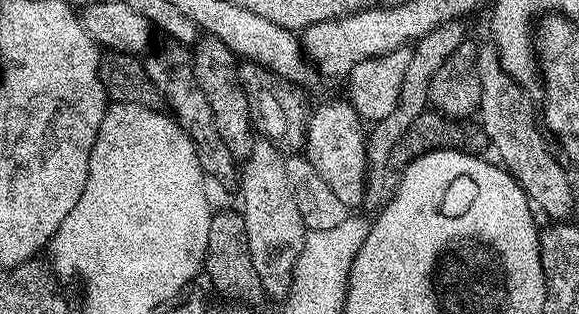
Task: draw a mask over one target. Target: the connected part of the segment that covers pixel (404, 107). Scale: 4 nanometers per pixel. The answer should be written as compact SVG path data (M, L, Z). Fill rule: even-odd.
M459 20L447 21L438 25L428 35L421 37L413 44L407 66L407 73L404 74L403 86L400 87L400 97L396 101L396 107L392 114L384 119L375 122L367 134L366 141L366 183L367 192L364 198L365 206L374 209L381 208L393 196L398 189L399 172L392 164L393 152L396 143L399 142L413 120L417 119L429 106L432 78L448 55L452 55L457 47L465 40L463 22Z

